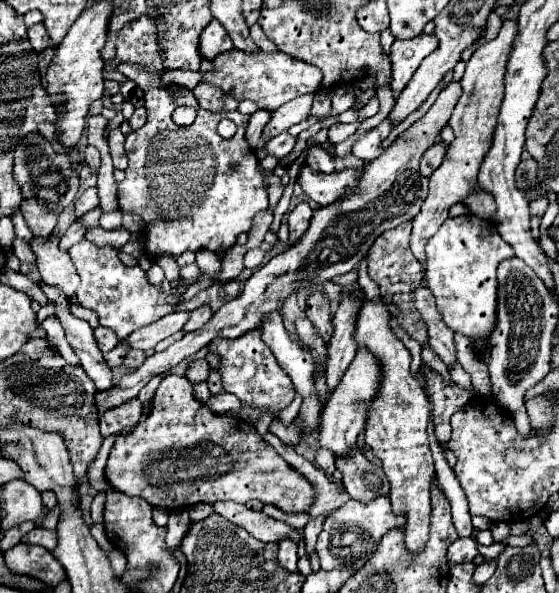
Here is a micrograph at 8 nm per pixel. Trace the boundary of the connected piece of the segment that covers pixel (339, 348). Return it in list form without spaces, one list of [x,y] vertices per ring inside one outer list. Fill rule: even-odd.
[[[351,283],[347,287],[341,289],[341,303],[339,309],[333,317],[333,339],[328,345],[327,357],[327,387],[329,387],[329,395],[333,393],[333,389],[339,385],[341,375],[347,371],[349,363],[355,357],[357,347],[353,347],[353,319],[357,319],[357,301],[351,299],[349,287],[357,287],[357,291],[361,289],[359,283]]]

